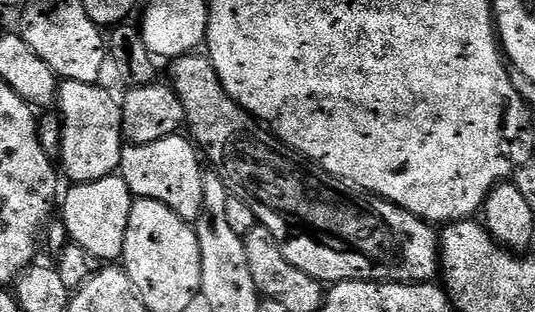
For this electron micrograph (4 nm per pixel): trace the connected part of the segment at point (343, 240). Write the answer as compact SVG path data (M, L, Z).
M188 53L175 58L171 65L170 84L183 101L191 140L206 157L208 152L215 176L224 182L229 194L250 203L257 222L274 235L282 255L298 271L306 271L321 283L393 281L423 285L437 280L442 269L440 239L429 222L338 177L323 177L307 160L281 151L280 140L224 90L207 56Z

